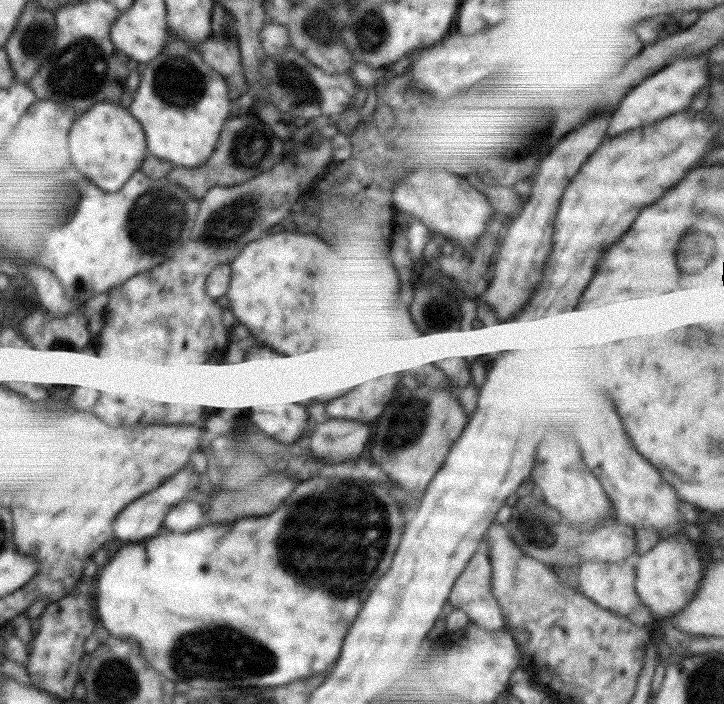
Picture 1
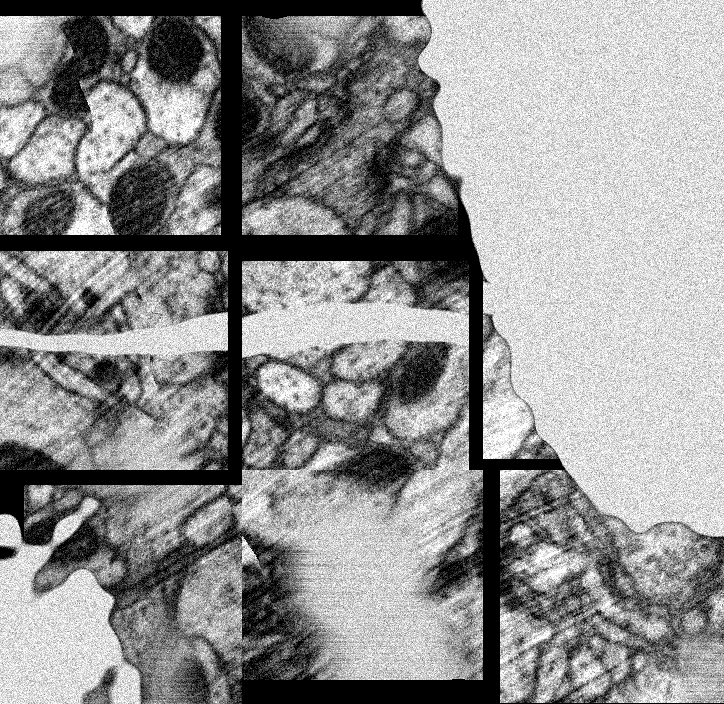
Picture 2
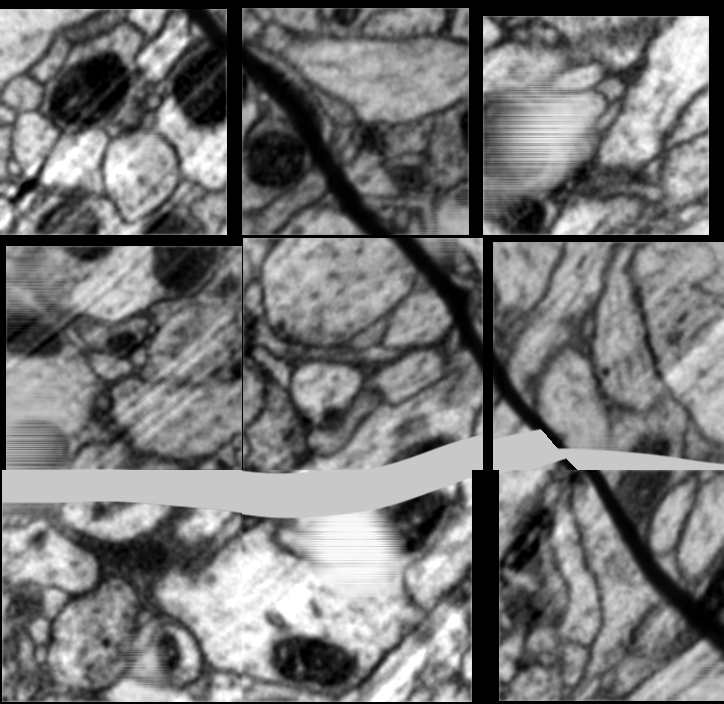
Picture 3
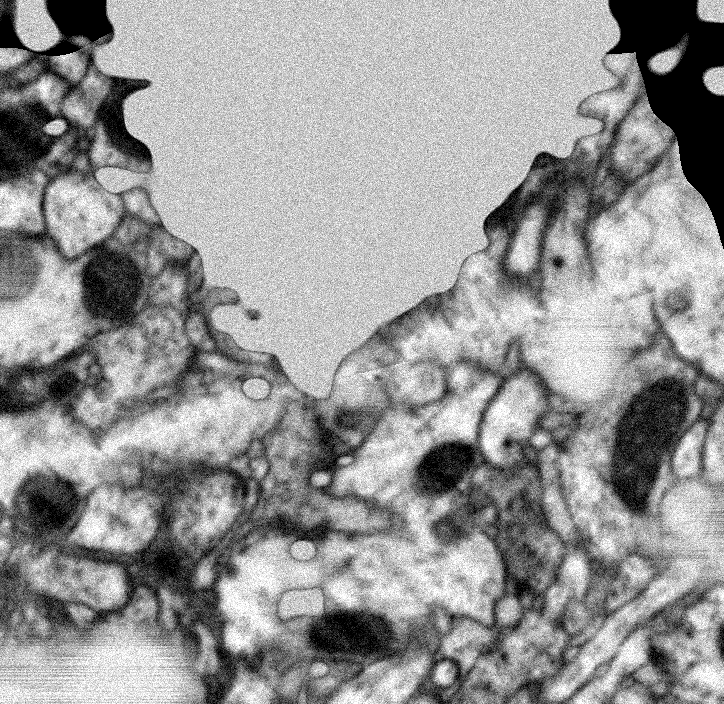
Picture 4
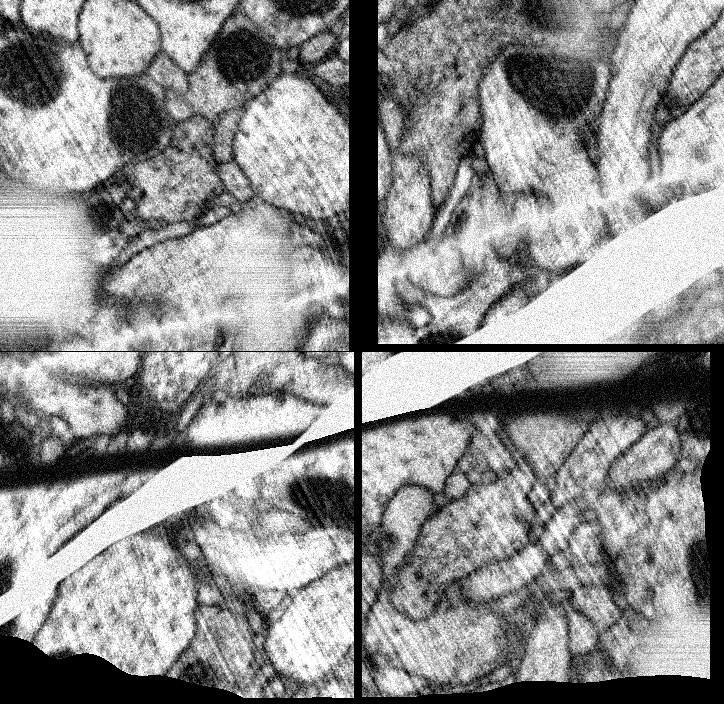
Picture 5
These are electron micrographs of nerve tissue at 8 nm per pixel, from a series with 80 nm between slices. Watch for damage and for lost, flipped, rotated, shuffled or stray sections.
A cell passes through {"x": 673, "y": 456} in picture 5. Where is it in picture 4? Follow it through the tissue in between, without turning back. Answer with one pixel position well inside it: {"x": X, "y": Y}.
{"x": 684, "y": 573}

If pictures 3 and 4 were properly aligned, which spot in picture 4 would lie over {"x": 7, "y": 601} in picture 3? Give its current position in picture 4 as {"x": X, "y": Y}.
{"x": 37, "y": 625}

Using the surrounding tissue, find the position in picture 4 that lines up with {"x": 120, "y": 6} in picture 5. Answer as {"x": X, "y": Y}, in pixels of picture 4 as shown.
{"x": 82, "y": 189}

